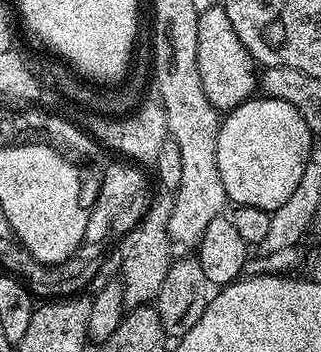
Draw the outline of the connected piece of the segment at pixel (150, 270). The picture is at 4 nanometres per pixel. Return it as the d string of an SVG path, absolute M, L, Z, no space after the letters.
M163 195L147 209L147 214L123 237L123 294L125 306L150 306L156 300L173 260L173 242L169 235L169 215L173 215L174 196Z

